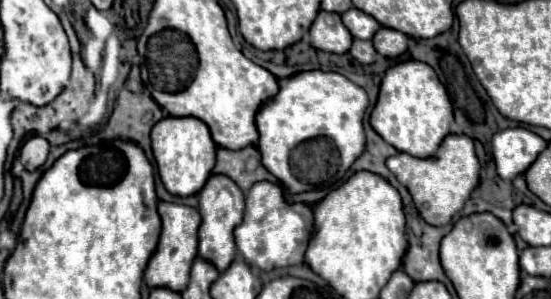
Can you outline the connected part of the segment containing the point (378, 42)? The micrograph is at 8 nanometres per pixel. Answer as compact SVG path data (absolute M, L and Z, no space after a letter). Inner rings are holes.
M382 27L382 29L374 35L372 43L374 43L374 47L376 47L376 51L378 51L380 55L384 55L384 57L398 57L398 55L402 55L402 53L406 51L406 47L408 47L408 37L406 37L404 33L394 31L394 29Z

